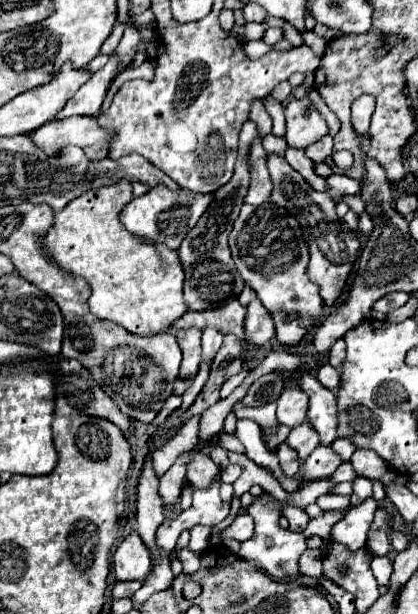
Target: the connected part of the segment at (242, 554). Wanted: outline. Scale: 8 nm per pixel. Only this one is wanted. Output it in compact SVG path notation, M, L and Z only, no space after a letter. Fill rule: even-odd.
M260 498L254 500L254 504L248 508L248 514L254 518L254 524L256 524L254 534L252 534L252 538L240 542L240 550L236 552L236 556L240 560L246 560L252 566L264 570L274 580L286 580L286 578L298 576L300 574L298 572L298 558L306 550L306 536L304 534L294 534L286 528L280 528L280 524L278 524L280 512L274 506L264 504Z

